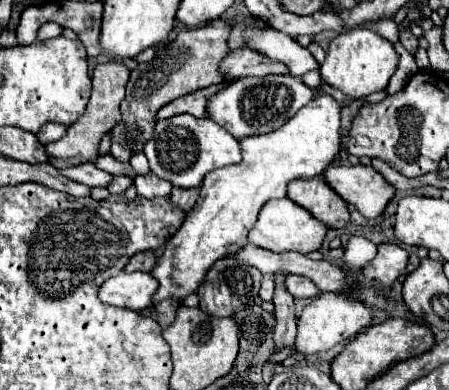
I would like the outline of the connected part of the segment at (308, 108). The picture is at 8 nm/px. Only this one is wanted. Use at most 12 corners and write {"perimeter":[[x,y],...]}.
{"perimeter":[[320,94],[244,160],[206,174],[152,270],[154,304],[194,294],[246,244],[266,200],[340,152],[342,104]]}

